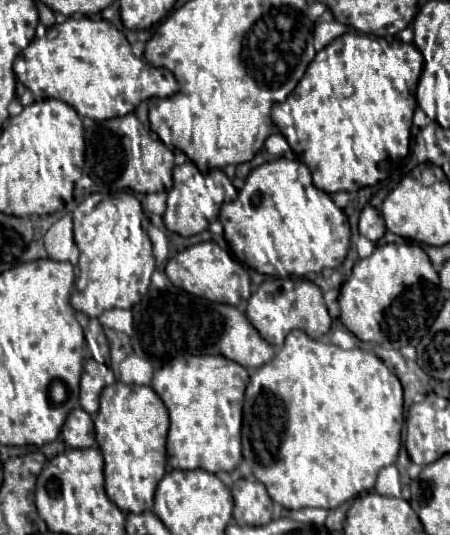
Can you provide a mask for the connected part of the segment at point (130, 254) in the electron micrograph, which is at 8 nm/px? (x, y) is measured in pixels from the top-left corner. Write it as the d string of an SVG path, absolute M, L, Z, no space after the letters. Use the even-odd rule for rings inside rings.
M94 193L76 207L72 217L74 241L80 249L80 261L78 261L80 275L76 279L72 307L76 311L86 313L88 317L100 317L108 309L114 309L114 307L130 309L132 305L136 305L142 299L142 295L148 291L148 285L154 273L152 243L142 227L148 219L142 211L140 201L132 193L120 193L110 199L102 197L100 193Z

